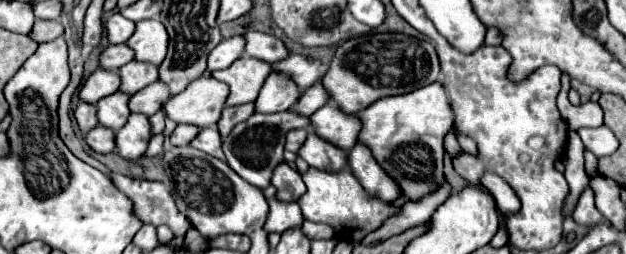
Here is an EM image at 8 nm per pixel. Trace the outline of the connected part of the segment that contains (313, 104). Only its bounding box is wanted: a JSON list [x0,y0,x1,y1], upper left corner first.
[290,84,330,116]

